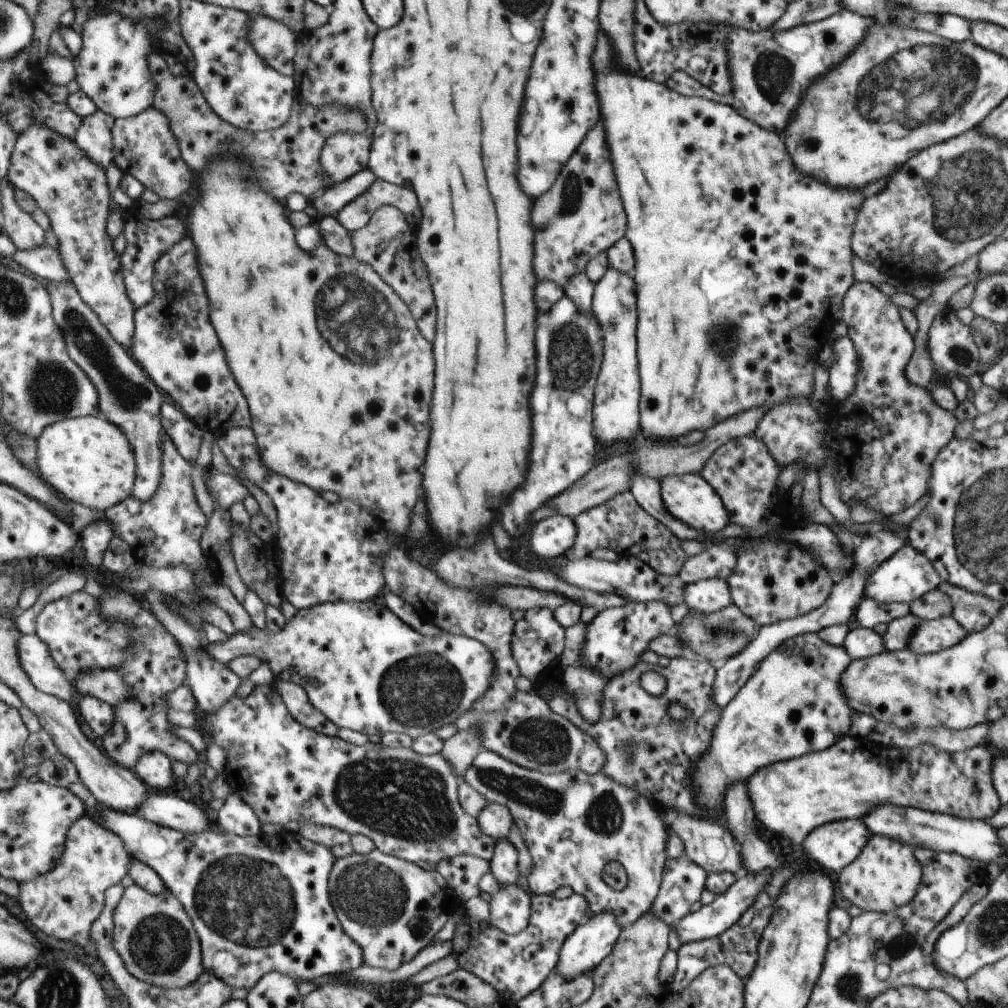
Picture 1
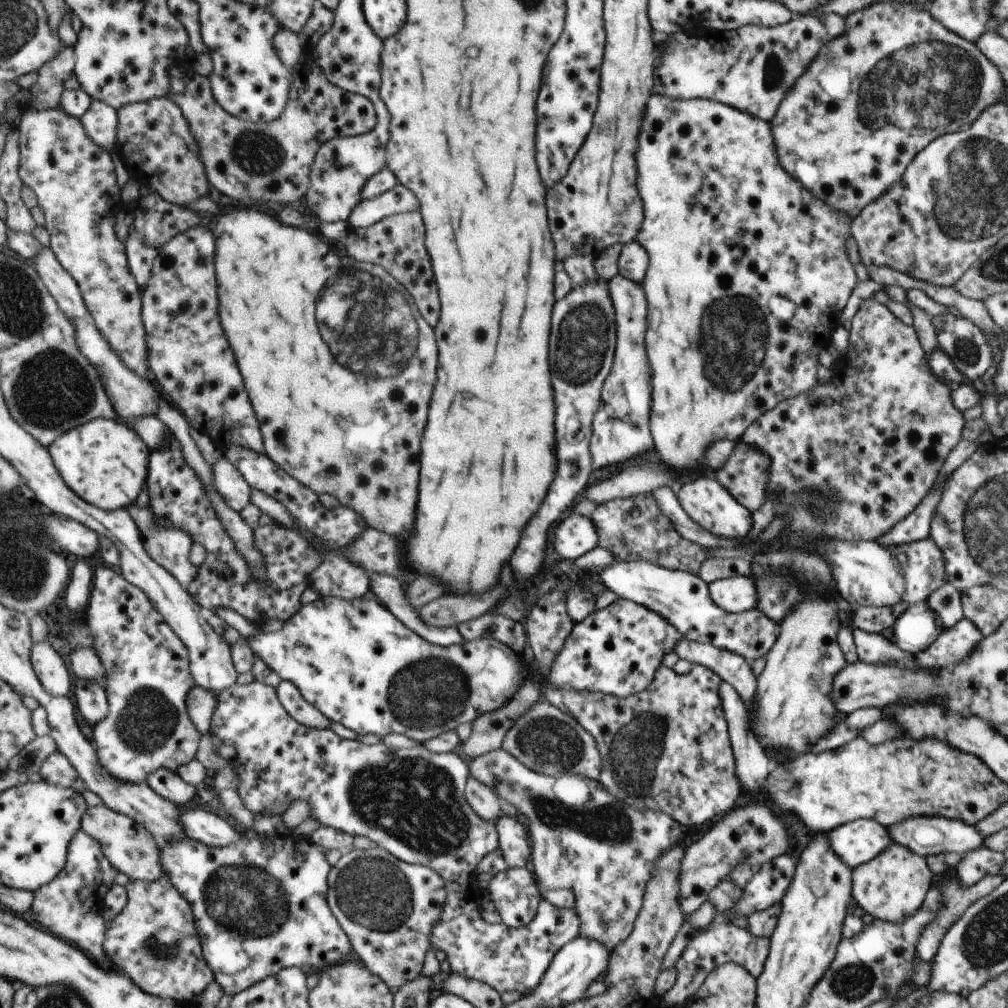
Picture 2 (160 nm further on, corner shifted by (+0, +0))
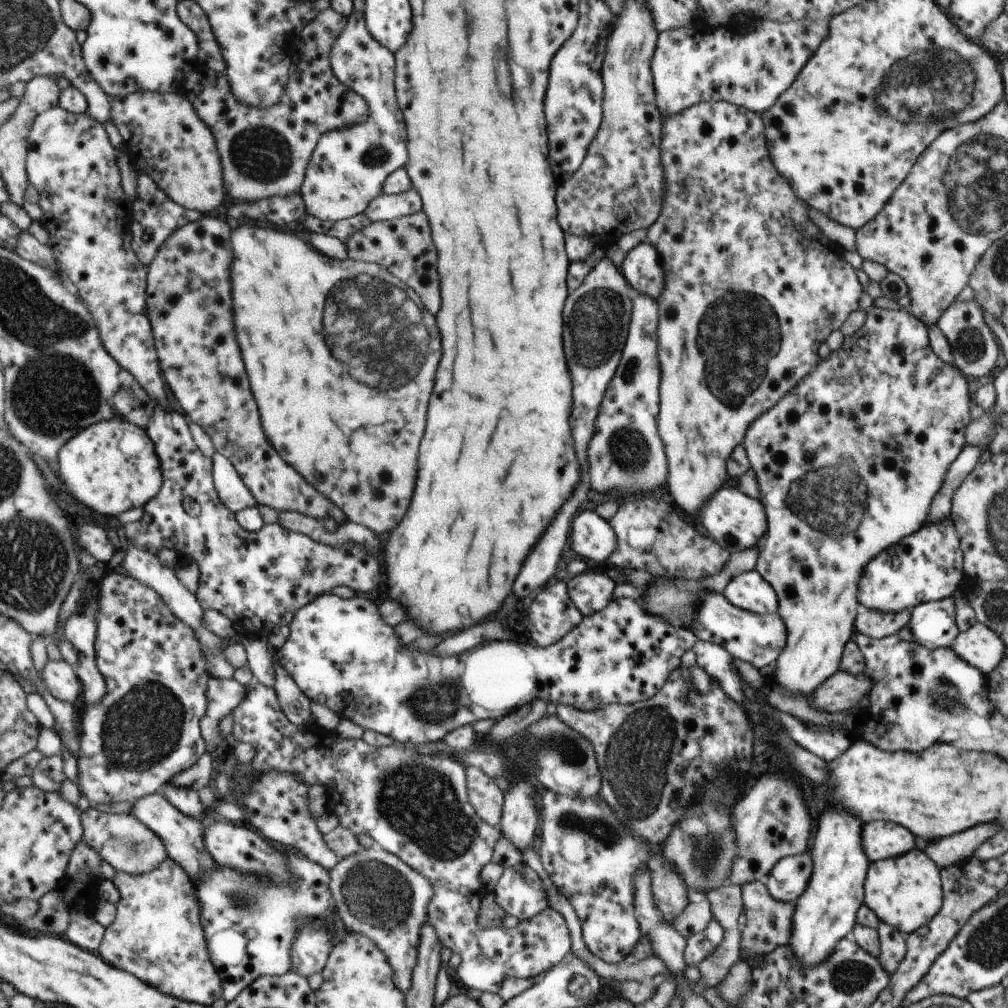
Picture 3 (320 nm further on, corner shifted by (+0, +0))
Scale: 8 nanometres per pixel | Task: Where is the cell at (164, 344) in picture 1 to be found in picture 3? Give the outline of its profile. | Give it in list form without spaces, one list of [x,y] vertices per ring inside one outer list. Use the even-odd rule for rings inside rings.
[[[204,215],[198,221],[175,230],[161,246],[155,260],[149,264],[147,310],[154,327],[161,371],[184,414],[209,433],[217,453],[224,454],[233,462],[259,505],[269,505],[279,512],[293,511],[320,520],[333,518],[338,525],[342,525],[349,520],[345,511],[316,486],[307,482],[307,479],[282,457],[266,435],[258,402],[249,386],[249,376],[235,334],[231,286],[231,234],[233,230],[225,220]]]

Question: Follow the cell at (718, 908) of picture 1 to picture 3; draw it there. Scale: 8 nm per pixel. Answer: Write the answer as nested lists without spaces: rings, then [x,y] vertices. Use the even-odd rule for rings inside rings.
[[[807,851],[783,857],[766,878],[767,892],[779,902],[794,903],[804,893],[812,871],[812,858]]]

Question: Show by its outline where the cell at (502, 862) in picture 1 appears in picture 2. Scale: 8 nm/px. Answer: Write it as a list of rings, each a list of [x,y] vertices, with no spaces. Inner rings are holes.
[[[501,814],[493,822],[498,831],[498,849],[502,859],[509,867],[524,867],[529,858],[529,846],[527,846],[527,834],[525,826],[517,822],[515,817]]]

